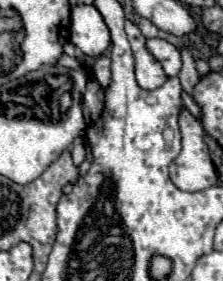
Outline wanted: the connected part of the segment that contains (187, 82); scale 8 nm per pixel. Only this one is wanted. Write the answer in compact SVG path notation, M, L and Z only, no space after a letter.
M186 47L180 49L180 55L182 55L184 65L182 65L180 73L178 73L178 79L180 79L180 83L182 83L182 89L184 89L188 95L192 95L192 89L196 87L196 81L200 81L200 75L198 75L198 71L196 71L192 53L190 53Z

